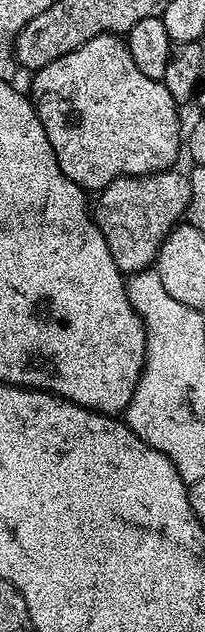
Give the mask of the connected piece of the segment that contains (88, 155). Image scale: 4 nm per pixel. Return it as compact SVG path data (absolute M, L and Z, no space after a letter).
M120 35L93 36L93 40L81 44L81 48L34 71L29 97L45 128L45 136L49 136L49 144L53 144L61 172L85 192L103 190L118 178L172 169L179 158L179 150L181 154L180 107L173 96L169 96L169 88L165 88L163 82L145 76L145 72L133 64L133 56L129 56L126 41Z

